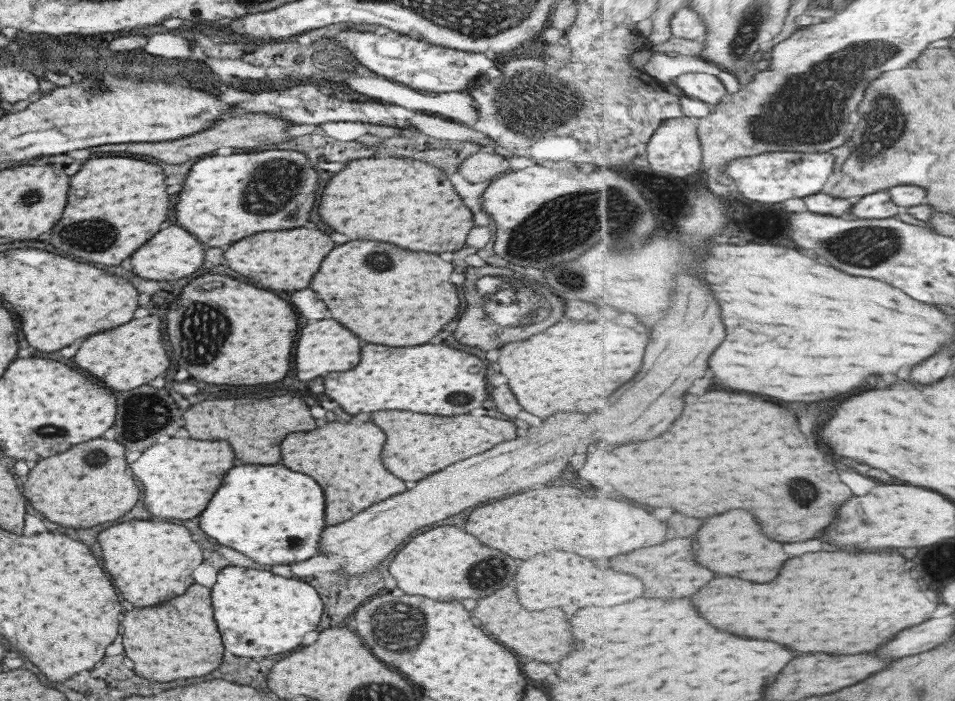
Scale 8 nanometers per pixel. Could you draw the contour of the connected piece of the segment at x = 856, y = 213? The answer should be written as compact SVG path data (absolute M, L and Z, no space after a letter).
M888 190L869 194L853 205L850 217L865 220L891 218L899 212L899 205Z

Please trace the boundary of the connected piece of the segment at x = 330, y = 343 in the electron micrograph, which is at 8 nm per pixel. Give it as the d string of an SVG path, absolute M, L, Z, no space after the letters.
M319 320L299 330L295 342L295 374L301 382L327 372L343 372L359 362L359 340L335 320Z

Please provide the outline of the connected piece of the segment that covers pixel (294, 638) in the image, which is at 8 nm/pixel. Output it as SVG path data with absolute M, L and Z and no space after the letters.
M227 566L217 574L217 582L211 588L211 606L213 606L213 618L221 634L223 648L235 656L249 656L249 658L281 654L281 652L297 648L303 636L315 630L319 616L323 612L321 600L309 584L291 580L291 578L281 578L267 570L237 568L237 566Z

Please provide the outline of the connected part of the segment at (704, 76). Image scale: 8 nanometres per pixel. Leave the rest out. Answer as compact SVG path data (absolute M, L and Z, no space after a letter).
M690 72L676 78L676 86L681 88L686 96L698 98L714 106L724 100L729 94L723 81L714 74Z

